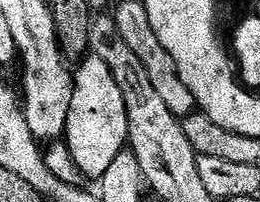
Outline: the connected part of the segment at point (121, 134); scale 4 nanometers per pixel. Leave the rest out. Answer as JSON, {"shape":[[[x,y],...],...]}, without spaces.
{"shape":[[[93,53],[88,54],[78,67],[74,72],[75,92],[73,105],[69,105],[65,142],[69,145],[69,153],[73,153],[73,161],[77,161],[77,169],[81,169],[88,180],[97,181],[105,169],[113,165],[113,157],[120,155],[129,143],[125,97],[121,97],[121,89],[113,73],[109,73],[109,65]]]}

